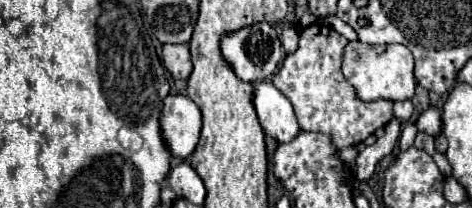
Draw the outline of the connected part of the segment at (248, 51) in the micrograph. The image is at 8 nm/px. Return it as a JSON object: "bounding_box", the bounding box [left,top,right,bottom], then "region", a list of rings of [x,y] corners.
{"bounding_box":[220,23,282,83],"region":[[[254,23],[250,27],[242,27],[238,31],[220,35],[220,51],[222,51],[222,59],[230,65],[234,75],[246,83],[268,79],[276,71],[282,59],[278,35],[270,23]]]}

